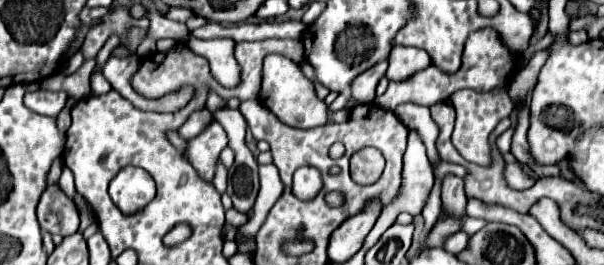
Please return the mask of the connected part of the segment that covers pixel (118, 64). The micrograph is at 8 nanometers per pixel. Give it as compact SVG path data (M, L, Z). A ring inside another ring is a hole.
M133 54L131 58L109 58L107 64L101 68L101 74L109 80L109 84L119 90L119 94L129 100L135 108L139 110L147 110L149 106L143 106L143 100L141 100L141 94L135 92L129 84L129 78L131 74L135 74L139 66L139 56Z

